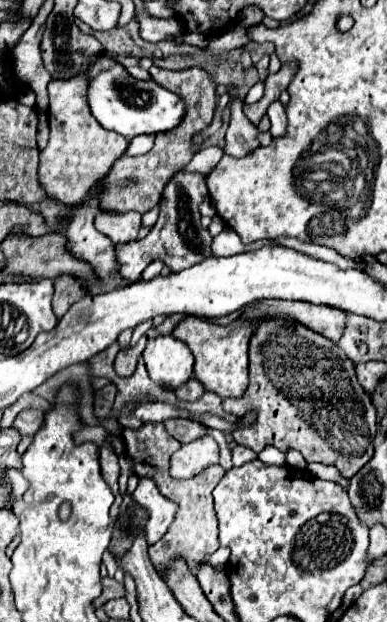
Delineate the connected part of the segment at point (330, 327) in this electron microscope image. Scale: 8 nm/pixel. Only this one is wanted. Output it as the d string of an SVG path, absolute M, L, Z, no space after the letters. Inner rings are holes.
M267 299L267 301L259 301L257 303L259 315L275 315L275 313L283 313L289 315L293 319L297 319L299 323L307 325L311 331L325 335L331 341L339 341L341 333L345 331L345 313L339 309L331 309L331 307L323 307L323 305L313 305L313 303L305 303L305 301L277 301L277 299Z

